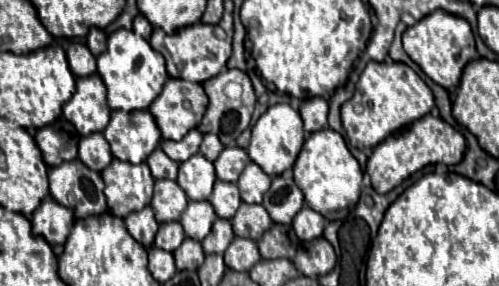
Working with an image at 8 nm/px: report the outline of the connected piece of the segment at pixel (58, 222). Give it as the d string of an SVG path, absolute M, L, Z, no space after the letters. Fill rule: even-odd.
M52 196L44 198L32 214L34 232L42 234L50 244L64 244L74 226L74 220L74 210L58 204Z

